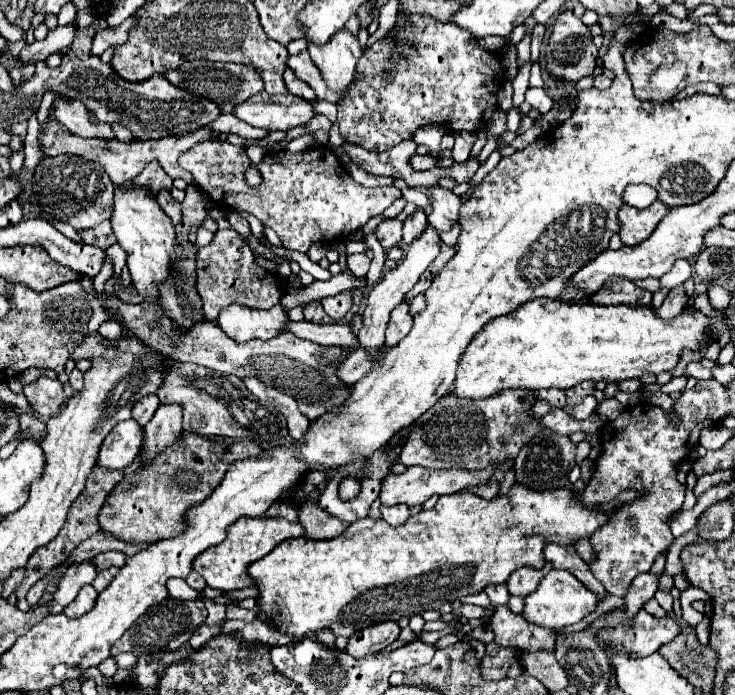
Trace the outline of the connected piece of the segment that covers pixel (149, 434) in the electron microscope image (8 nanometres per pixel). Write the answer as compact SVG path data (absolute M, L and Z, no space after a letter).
M161 404L159 410L153 414L153 418L143 428L145 442L143 442L143 464L151 462L163 448L171 446L179 434L181 428L181 408L179 404Z

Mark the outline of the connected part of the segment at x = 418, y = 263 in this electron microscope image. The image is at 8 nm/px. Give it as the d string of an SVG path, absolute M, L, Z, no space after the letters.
M429 226L417 240L413 240L413 244L407 248L405 258L397 264L397 268L385 272L383 278L381 278L381 280L375 284L375 288L371 290L371 294L369 294L369 298L367 298L367 308L363 310L363 328L361 328L359 334L357 334L359 346L365 348L371 358L377 356L379 348L381 348L383 342L385 342L385 328L387 328L387 324L389 324L389 314L391 314L391 310L405 300L405 294L417 284L419 276L421 276L421 274L427 270L427 266L437 258L439 246L441 246L439 232Z

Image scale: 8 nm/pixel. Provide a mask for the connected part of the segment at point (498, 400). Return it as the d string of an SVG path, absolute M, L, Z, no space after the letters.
M503 390L487 400L467 400L457 396L445 396L433 408L429 408L409 430L409 440L399 454L403 466L425 468L465 468L483 470L493 462L499 462L493 478L503 480L505 472L513 466L521 446L527 444L537 432L543 430L539 420L531 416L535 398L531 390Z

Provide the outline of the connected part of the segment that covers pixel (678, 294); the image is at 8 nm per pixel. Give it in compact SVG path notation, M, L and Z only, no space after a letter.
M681 284L681 286L677 286L677 288L673 288L673 290L669 292L669 296L667 296L665 302L663 302L663 306L657 308L655 312L657 312L659 316L663 316L663 320L671 320L671 318L675 318L677 314L681 314L681 310L683 310L685 304L687 304L687 300L689 300L689 296L685 294L685 288L683 288L683 284Z

